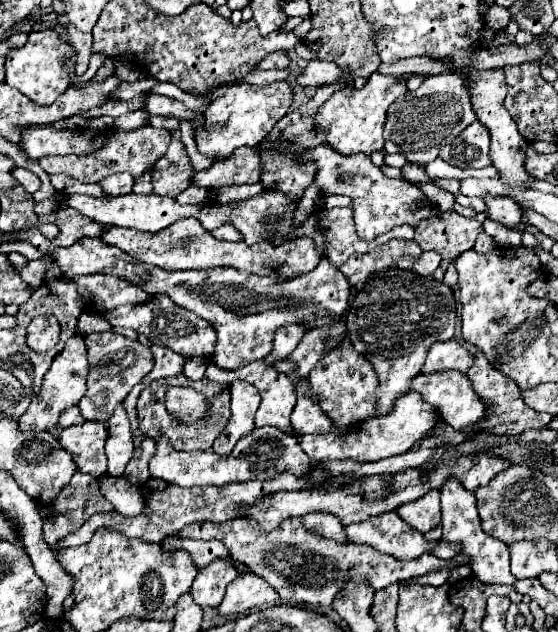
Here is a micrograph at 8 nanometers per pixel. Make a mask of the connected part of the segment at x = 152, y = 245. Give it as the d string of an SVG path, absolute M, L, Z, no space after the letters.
M194 218L178 220L160 232L136 232L136 230L112 226L106 234L102 234L102 240L106 244L122 248L132 258L158 266L162 270L190 270L190 268L206 270L206 268L216 268L216 266L230 266L236 270L256 272L260 276L268 276L280 282L308 274L320 262L320 256L316 256L316 248L312 248L308 240L294 240L292 244L282 244L282 246L272 246L268 242L248 246L242 240L224 242L224 240L214 238L208 230L204 230L204 226Z

